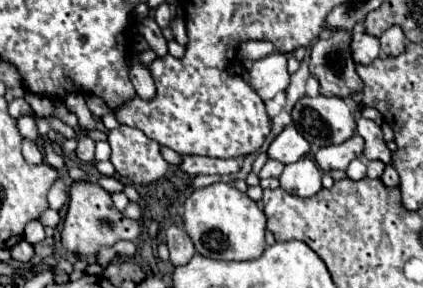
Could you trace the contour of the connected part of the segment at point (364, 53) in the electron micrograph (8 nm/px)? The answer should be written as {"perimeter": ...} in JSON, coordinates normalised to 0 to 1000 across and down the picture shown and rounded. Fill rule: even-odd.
{"perimeter":[[[839,108],[839,115],[835,115],[830,177],[835,177],[835,205],[839,205],[839,219],[872,226],[887,198],[901,191],[896,128],[872,122],[872,115],[863,115],[863,108]]]}

